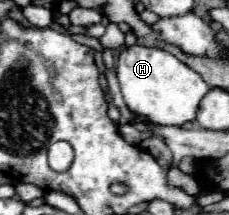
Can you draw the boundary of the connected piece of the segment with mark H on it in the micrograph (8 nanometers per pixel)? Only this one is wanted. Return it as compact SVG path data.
M134 44L120 52L116 74L120 80L120 90L126 106L132 112L138 110L144 116L150 116L150 120L154 120L156 124L182 126L184 122L194 120L200 100L210 90L202 76L198 76L198 72L180 62L174 54L160 48L148 48L142 44Z

